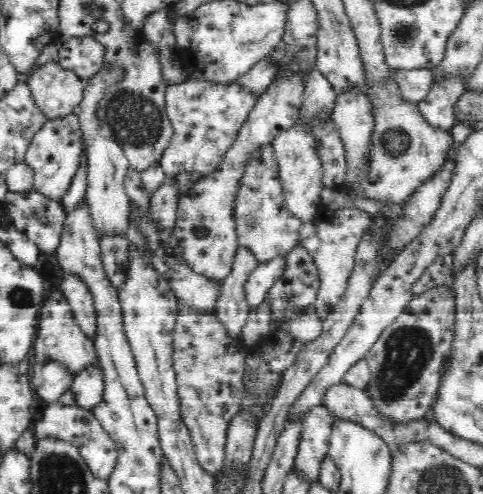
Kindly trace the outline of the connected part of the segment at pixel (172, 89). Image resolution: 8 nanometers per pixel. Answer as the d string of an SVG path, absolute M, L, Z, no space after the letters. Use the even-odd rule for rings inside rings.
M190 78L168 85L165 113L174 133L158 162L164 173L176 175L178 172L189 172L193 180L198 182L210 172L218 170L224 154L234 144L257 100L258 94L246 91L238 81L218 84L206 79Z

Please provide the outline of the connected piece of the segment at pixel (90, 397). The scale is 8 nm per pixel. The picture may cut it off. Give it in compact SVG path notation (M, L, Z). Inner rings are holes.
M90 367L80 375L74 375L71 391L75 394L75 404L87 411L94 411L102 402L104 394L103 371Z

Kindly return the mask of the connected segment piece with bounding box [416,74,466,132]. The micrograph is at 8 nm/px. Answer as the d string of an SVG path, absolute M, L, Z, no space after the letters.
M448 76L444 82L433 84L426 98L416 104L419 115L435 130L449 132L457 120L455 104L465 92L465 78Z

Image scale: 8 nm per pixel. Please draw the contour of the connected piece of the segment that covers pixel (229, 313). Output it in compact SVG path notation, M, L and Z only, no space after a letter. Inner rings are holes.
M237 250L232 272L221 284L214 313L230 338L240 337L246 324L249 304L245 300L245 282L258 266L250 251Z

